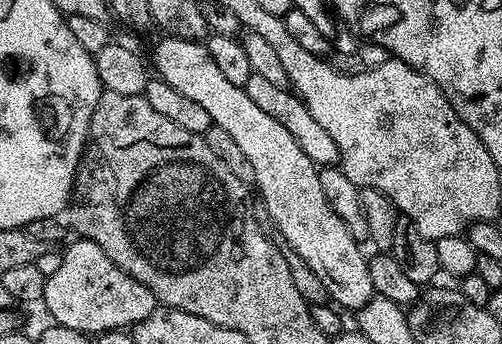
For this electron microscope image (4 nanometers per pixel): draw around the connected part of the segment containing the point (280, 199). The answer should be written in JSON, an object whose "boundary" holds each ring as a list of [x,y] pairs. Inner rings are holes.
{"boundary":[[[160,37],[156,48],[152,51],[152,59],[150,55],[150,63],[159,78],[167,81],[173,89],[178,89],[178,93],[183,93],[185,97],[198,101],[198,105],[202,105],[202,109],[210,113],[213,124],[226,129],[226,133],[234,137],[235,143],[242,148],[242,153],[250,157],[250,165],[254,169],[256,178],[255,190],[260,190],[260,195],[264,198],[261,199],[262,206],[268,210],[270,217],[274,217],[284,242],[292,246],[294,253],[298,253],[298,257],[302,257],[302,261],[306,261],[306,265],[310,265],[314,273],[318,273],[318,281],[326,285],[329,300],[337,308],[345,312],[349,311],[348,313],[359,311],[366,301],[374,297],[368,259],[360,252],[361,244],[354,237],[350,237],[350,229],[342,225],[342,217],[338,217],[338,213],[330,209],[330,201],[326,201],[326,193],[322,193],[320,171],[316,164],[310,161],[310,157],[306,157],[306,153],[298,149],[298,141],[294,141],[294,137],[290,137],[290,132],[282,125],[278,125],[274,117],[262,113],[262,109],[258,109],[258,105],[250,101],[250,97],[242,87],[226,81],[226,77],[218,69],[214,57],[210,57],[207,46],[203,42],[194,39]]]}

